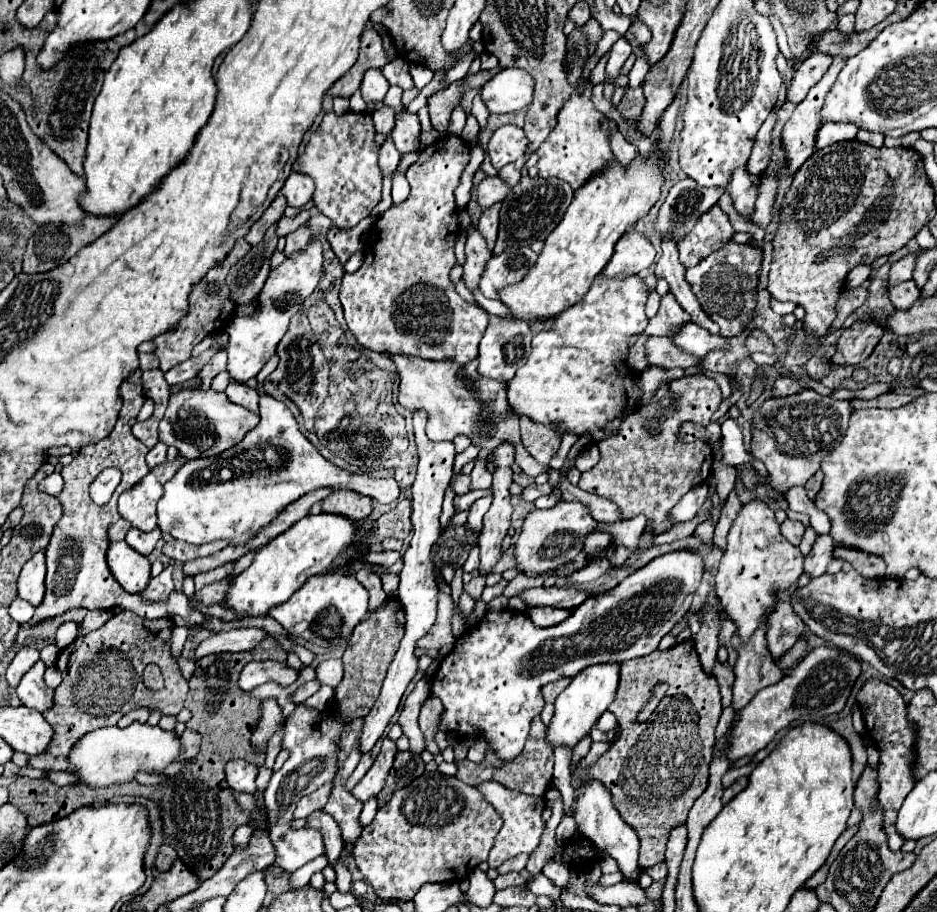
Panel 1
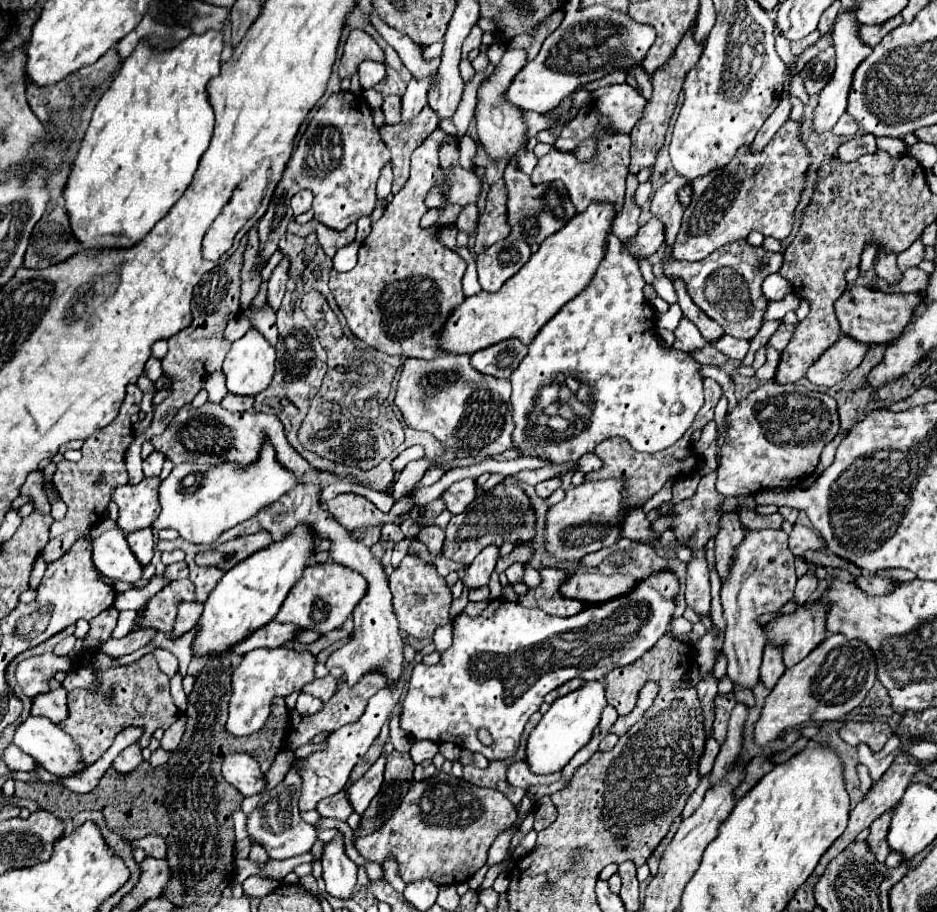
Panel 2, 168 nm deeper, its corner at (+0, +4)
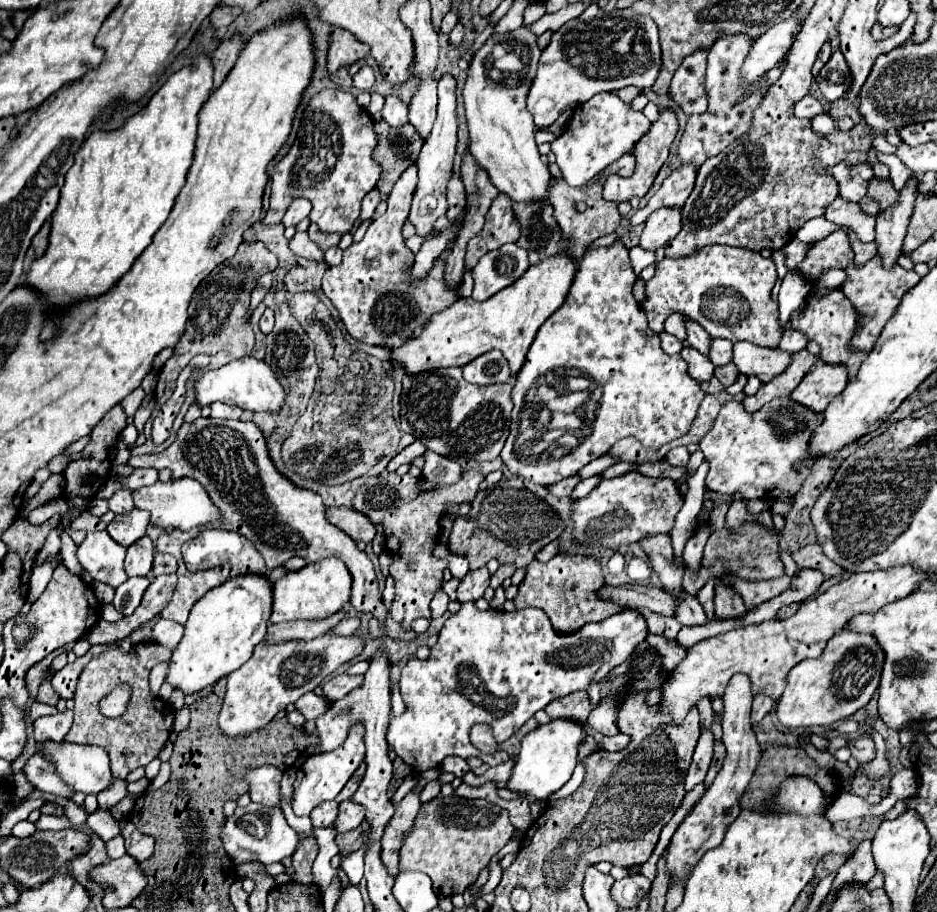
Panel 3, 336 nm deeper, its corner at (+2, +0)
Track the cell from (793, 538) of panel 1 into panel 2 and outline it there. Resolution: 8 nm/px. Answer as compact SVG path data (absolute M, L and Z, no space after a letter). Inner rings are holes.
M796 523L792 533L790 533L790 549L792 549L794 555L802 555L808 549L820 549L822 551L824 541L822 541L822 537L818 537L814 533L814 529Z

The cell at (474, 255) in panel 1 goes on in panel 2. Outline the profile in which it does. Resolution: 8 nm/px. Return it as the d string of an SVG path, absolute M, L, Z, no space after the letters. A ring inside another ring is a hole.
M466 205L466 207L462 209L462 213L458 215L456 225L458 225L460 231L472 235L472 233L476 231L476 221L478 221L478 207L476 207L476 205Z

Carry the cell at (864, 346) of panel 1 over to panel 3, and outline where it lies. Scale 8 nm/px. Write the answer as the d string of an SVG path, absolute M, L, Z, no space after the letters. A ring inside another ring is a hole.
M816 361L808 375L804 375L802 383L792 391L790 399L812 409L814 413L824 413L830 401L842 393L848 383L848 373L844 365L828 365L824 361Z

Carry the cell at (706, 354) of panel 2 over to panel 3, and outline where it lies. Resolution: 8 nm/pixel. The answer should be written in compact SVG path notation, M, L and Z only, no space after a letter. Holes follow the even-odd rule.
M728 363L728 365L724 365L724 367L716 367L716 379L724 385L724 387L730 387L736 379L738 379L738 375L740 375L740 371L736 369L736 365L734 363Z

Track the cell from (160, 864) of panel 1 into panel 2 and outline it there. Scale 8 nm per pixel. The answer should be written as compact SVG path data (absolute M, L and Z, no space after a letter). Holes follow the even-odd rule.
M150 835L150 837L144 837L144 839L136 839L136 841L132 841L132 845L144 849L148 857L156 857L156 859L164 859L166 857L166 843L158 835Z

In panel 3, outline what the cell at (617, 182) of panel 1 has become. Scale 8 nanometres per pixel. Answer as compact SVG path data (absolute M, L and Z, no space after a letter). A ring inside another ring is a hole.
M560 253L532 265L528 273L524 273L524 277L512 285L512 289L502 289L488 301L478 303L472 297L456 299L448 309L432 315L424 327L416 329L412 339L390 351L392 367L398 363L408 375L416 375L432 369L464 367L478 355L500 349L508 359L510 375L516 377L524 365L536 331L564 303L574 273L576 263L568 261L568 257Z

